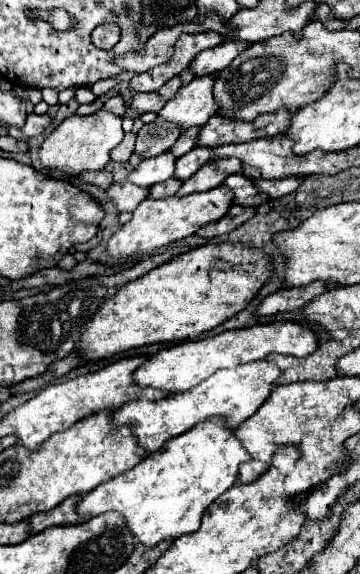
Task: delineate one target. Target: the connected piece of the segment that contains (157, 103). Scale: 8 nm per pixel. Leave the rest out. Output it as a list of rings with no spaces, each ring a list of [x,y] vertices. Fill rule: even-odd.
[[[175,76],[173,80],[169,80],[165,86],[161,86],[161,90],[149,92],[149,94],[137,94],[131,102],[131,106],[139,112],[159,112],[181,88],[181,78]]]

